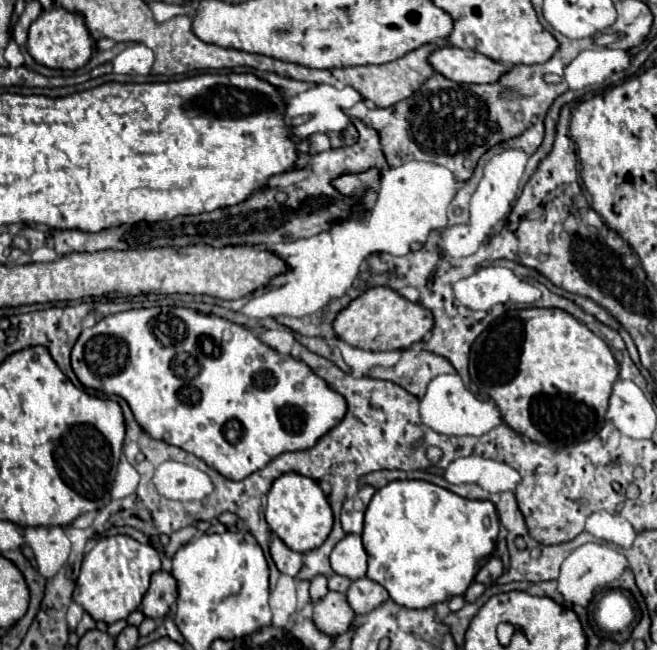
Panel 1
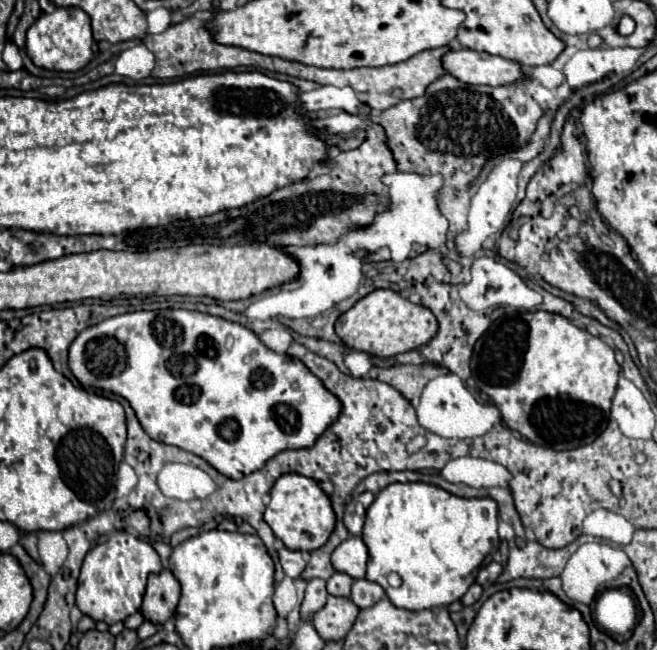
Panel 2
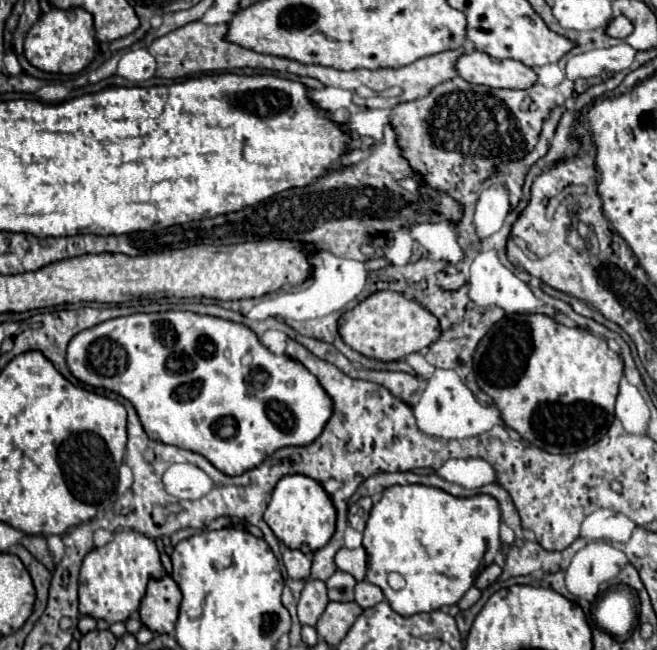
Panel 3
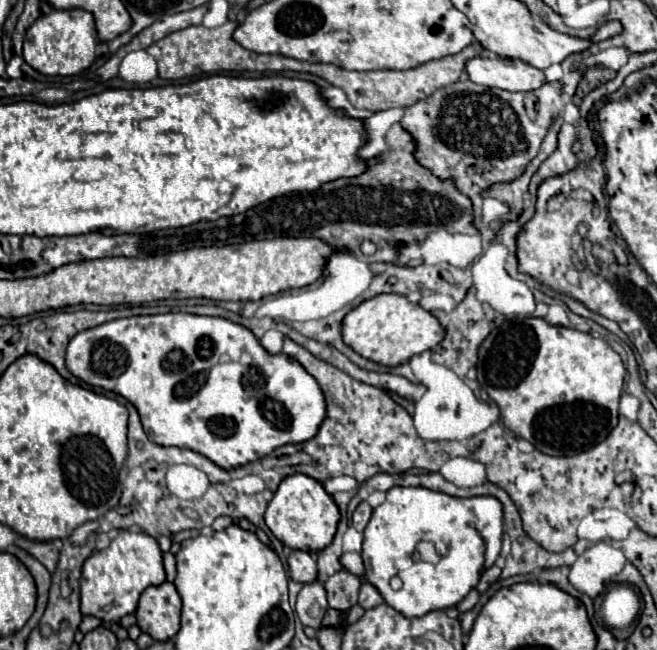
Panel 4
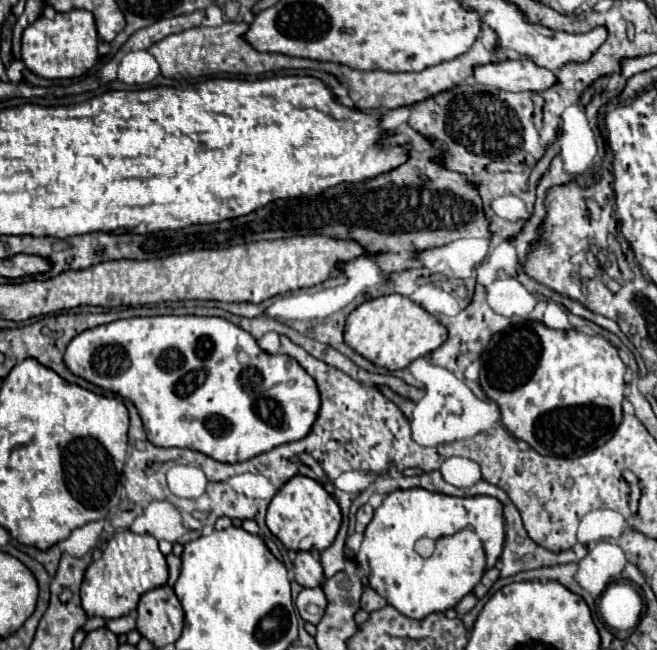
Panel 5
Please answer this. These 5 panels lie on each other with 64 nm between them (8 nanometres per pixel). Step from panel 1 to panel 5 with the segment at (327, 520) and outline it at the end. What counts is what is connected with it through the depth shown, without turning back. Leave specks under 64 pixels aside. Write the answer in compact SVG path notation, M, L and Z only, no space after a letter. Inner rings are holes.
M306 476L290 478L272 498L268 512L266 512L266 526L270 532L288 548L288 550L308 550L308 552L322 552L332 544L336 532L340 528L342 512L338 502L324 490L324 486Z

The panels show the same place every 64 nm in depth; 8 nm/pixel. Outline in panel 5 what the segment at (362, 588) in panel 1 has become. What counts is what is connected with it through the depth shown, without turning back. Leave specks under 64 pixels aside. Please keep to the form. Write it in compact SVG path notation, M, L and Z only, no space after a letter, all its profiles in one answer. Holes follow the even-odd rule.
M364 588L362 600L360 600L360 608L362 610L366 610L370 614L370 612L376 612L376 610L380 610L384 606L386 606L386 600L378 592L374 592L372 588Z

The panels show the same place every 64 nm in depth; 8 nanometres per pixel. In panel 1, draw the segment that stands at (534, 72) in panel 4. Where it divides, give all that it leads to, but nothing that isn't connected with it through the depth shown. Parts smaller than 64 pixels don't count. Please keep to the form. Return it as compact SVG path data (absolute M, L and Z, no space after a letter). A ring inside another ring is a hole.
M452 46L440 48L430 54L428 60L436 72L464 84L494 84L504 72L508 72L508 68L512 68L510 64L496 62L484 54Z

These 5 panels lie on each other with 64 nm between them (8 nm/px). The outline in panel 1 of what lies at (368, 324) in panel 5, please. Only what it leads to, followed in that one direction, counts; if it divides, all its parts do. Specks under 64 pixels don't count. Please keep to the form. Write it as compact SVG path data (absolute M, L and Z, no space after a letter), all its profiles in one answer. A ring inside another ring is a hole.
M370 288L362 296L350 302L336 320L334 332L340 340L354 348L372 350L372 352L388 352L388 350L404 350L416 342L422 342L424 336L432 330L432 312L422 304L414 304L400 296L392 288Z

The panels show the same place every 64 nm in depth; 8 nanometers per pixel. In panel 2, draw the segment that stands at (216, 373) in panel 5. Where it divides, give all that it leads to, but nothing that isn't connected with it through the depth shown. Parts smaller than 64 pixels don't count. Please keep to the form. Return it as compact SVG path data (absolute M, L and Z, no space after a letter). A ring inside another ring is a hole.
M158 310L158 312L128 312L128 314L120 314L120 316L112 316L106 318L86 330L82 330L76 340L70 346L70 354L68 354L68 366L72 370L72 374L78 378L78 382L82 386L94 386L94 388L102 388L102 390L110 390L118 396L124 396L130 406L134 408L142 428L146 430L146 434L152 440L164 442L164 444L172 444L178 446L182 450L188 450L196 456L202 456L210 466L214 466L220 474L228 476L228 478L242 478L258 468L262 468L266 464L266 460L270 460L274 454L288 450L288 448L308 448L312 446L318 436L338 418L340 414L340 400L330 394L324 384L310 374L310 370L300 362L294 360L290 356L284 354L276 354L270 348L266 348L260 338L246 326L236 324L236 322L228 322L224 318L216 318L216 316L208 316L202 312L190 312L190 310Z

